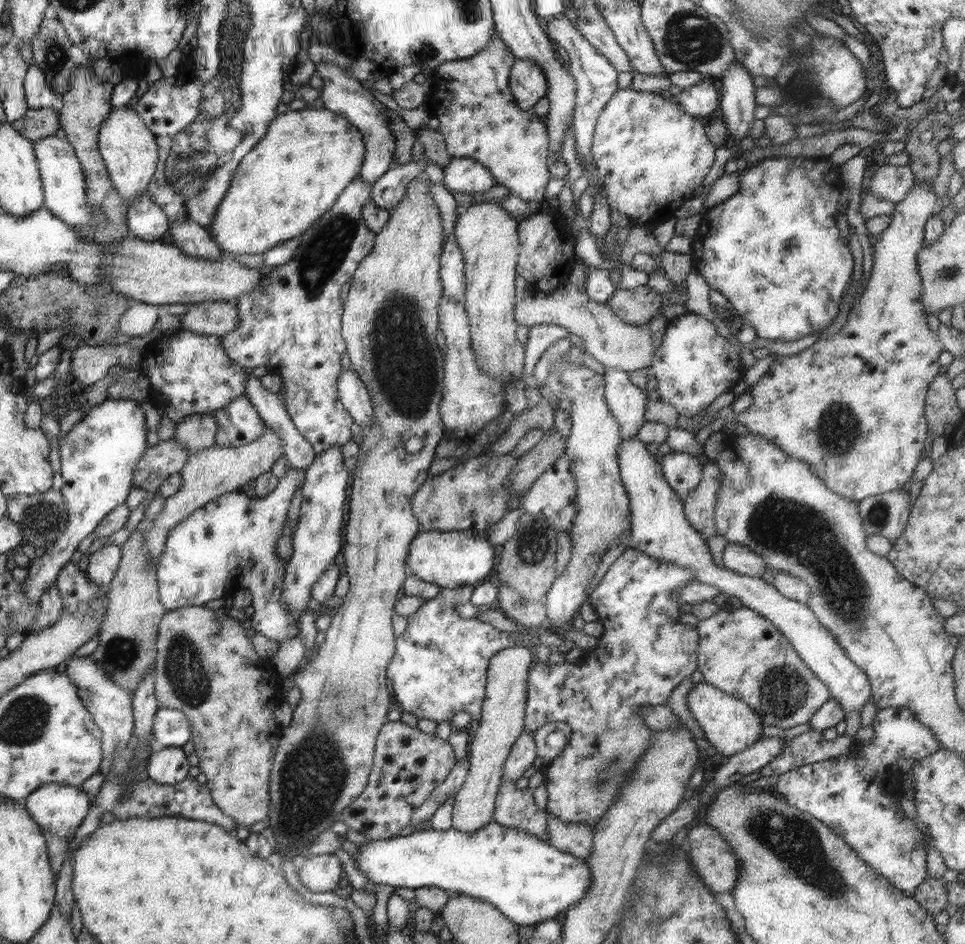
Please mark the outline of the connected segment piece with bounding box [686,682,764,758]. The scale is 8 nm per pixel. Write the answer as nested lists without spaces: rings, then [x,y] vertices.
[[[700,682],[688,692],[686,702],[694,720],[700,724],[704,736],[726,758],[748,748],[754,741],[761,739],[764,724],[760,715],[745,702],[734,698],[728,693],[714,688],[711,684]]]

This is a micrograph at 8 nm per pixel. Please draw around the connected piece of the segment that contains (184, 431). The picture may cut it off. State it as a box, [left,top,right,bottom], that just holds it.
[173,414,218,455]

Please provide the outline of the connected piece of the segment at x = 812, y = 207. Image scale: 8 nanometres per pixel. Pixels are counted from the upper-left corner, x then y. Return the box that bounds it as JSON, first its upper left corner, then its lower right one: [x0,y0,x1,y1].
[692,157,854,341]

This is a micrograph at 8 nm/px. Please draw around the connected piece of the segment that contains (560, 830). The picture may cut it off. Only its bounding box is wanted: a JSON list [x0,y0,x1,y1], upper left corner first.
[547,813,593,859]

